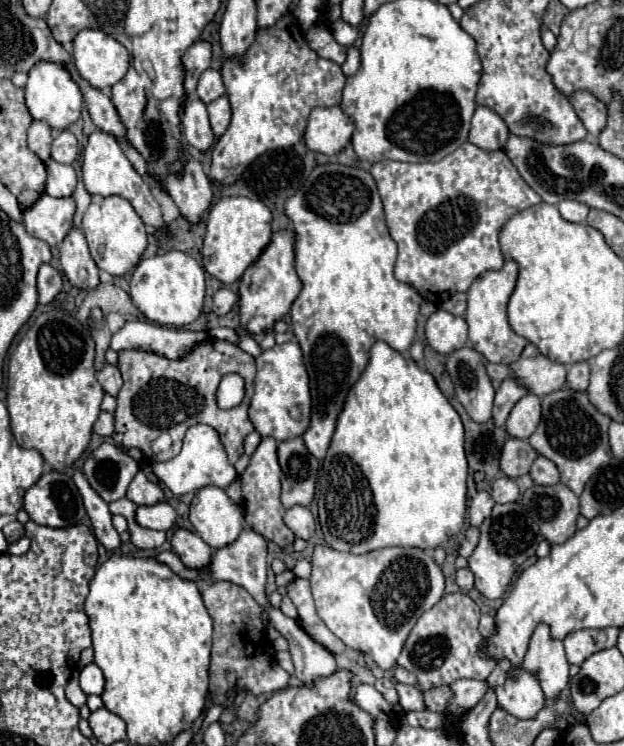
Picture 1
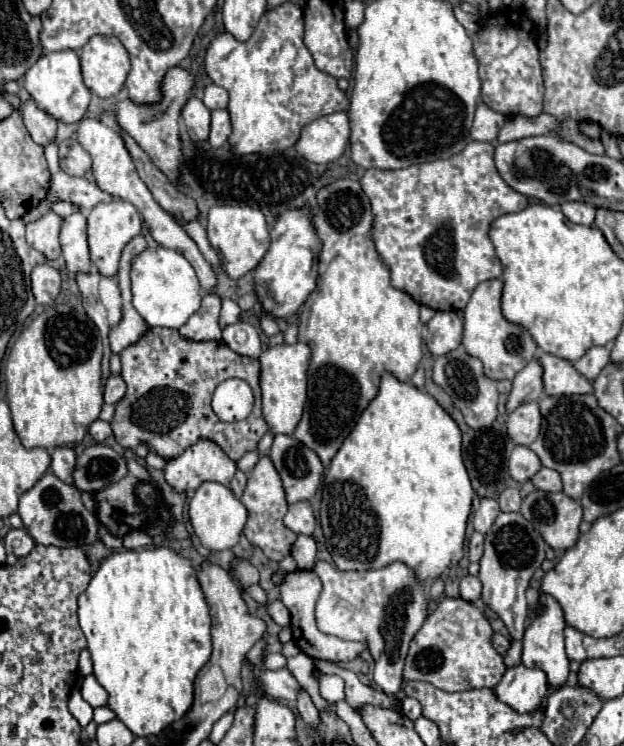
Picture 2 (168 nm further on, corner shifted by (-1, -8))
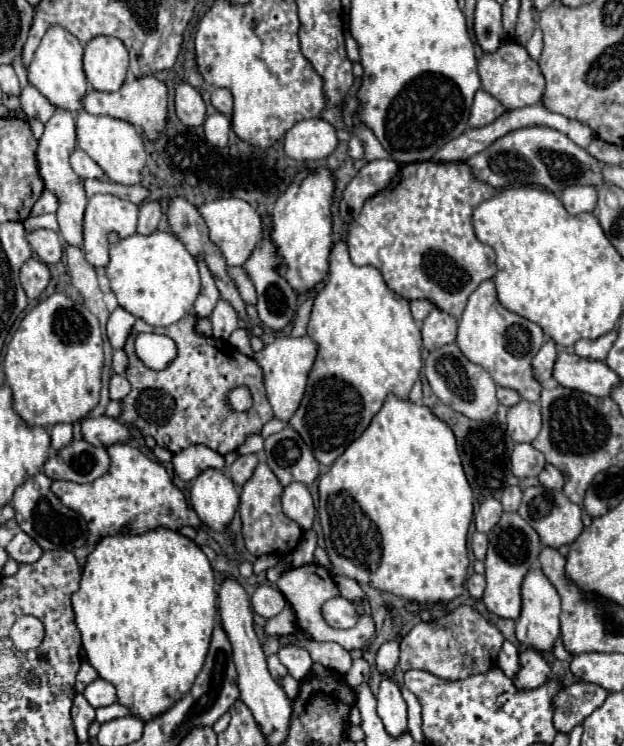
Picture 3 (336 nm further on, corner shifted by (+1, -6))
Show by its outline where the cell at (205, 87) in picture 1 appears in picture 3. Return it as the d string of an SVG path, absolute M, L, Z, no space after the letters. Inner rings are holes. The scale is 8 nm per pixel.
M214 89L212 91L212 105L216 111L230 115L232 113L232 93L228 89Z

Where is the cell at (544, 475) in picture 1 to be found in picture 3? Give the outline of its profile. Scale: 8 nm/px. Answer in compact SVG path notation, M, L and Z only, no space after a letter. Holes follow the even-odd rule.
M550 463L544 467L544 471L538 477L546 489L558 489L560 491L564 487L564 475Z

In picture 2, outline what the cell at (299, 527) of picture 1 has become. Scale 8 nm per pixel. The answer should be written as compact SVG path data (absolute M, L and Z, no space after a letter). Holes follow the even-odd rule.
M302 501L302 503L290 505L288 513L284 517L284 525L298 535L312 535L314 527L316 527L316 519L310 509L310 503Z

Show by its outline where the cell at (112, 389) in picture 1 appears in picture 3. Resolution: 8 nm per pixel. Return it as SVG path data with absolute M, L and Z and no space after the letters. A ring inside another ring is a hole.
M112 375L112 379L110 379L110 399L118 399L118 401L122 401L126 395L128 395L128 391L130 391L130 383L128 383L128 379L124 377L124 375Z

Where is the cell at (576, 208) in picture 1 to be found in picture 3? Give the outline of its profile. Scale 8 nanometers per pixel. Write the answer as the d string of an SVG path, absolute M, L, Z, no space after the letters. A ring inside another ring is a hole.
M584 185L584 187L566 187L562 193L562 203L568 213L580 215L590 213L596 207L596 187Z

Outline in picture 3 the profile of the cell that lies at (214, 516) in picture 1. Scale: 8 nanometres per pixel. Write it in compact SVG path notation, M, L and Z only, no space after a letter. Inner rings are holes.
M206 469L194 479L190 503L204 525L224 531L230 525L240 499L236 483L232 483L226 471Z

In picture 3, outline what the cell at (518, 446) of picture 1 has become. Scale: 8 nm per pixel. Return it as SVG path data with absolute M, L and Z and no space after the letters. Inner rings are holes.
M518 443L512 451L512 473L516 477L532 477L544 469L546 461L540 451L536 451L530 443Z

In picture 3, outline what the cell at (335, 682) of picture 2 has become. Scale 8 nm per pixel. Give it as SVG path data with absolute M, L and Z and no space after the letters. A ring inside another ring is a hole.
M280 645L278 649L278 659L280 663L288 669L288 673L296 679L302 681L310 675L310 667L312 667L312 659L308 655L308 651L300 645Z

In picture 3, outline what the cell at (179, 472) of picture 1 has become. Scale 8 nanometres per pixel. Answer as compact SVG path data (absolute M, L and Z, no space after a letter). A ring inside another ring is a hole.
M192 445L192 447L186 447L184 451L174 453L172 465L176 475L182 481L192 481L208 467L224 469L224 457L204 445Z

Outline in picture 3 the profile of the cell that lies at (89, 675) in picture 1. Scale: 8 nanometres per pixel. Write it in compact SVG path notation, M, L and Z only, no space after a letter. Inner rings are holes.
M104 679L92 681L92 683L86 687L84 697L86 697L86 701L88 701L92 707L96 707L96 709L98 709L98 707L108 707L108 705L112 705L112 703L118 701L116 689L114 689L108 681L104 681Z

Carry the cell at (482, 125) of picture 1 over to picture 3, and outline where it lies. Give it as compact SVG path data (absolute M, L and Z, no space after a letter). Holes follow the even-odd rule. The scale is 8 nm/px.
M478 89L474 95L472 111L470 111L470 127L484 127L490 125L504 113L504 107L498 99L488 95L484 89Z

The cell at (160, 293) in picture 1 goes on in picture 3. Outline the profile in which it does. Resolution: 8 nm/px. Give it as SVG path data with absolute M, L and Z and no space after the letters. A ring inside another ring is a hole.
M156 229L150 235L136 233L122 239L110 231L108 243L110 261L106 265L106 277L122 309L144 319L152 327L168 327L192 311L200 293L198 265L174 233Z

